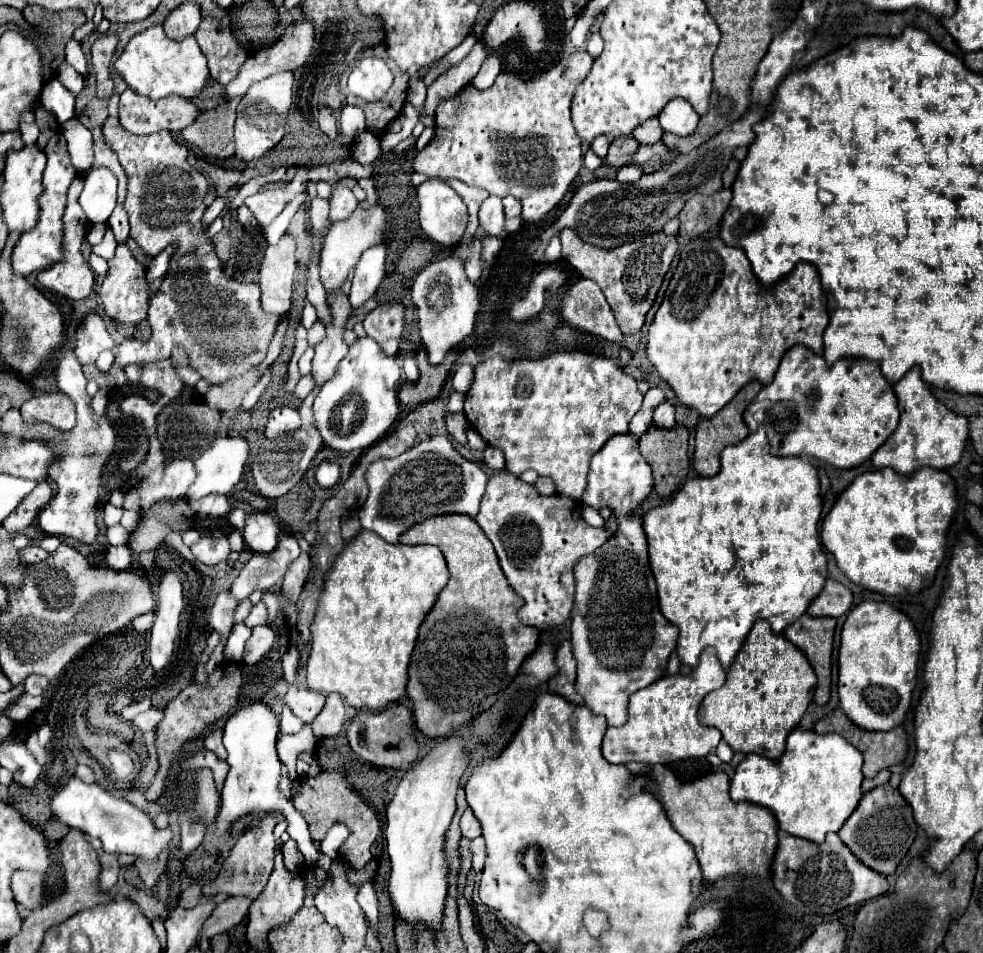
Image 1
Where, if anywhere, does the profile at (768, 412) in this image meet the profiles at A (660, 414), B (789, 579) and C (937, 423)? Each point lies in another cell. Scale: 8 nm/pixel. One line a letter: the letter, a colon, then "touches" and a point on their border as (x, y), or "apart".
A: apart
B: touches (776, 454)
C: touches (896, 426)

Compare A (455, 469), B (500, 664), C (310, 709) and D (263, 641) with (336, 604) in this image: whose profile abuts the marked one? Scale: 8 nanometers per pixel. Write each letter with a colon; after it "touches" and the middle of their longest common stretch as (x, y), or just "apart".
A: touches (380, 536)
B: touches (431, 607)
C: touches (314, 690)
D: apart

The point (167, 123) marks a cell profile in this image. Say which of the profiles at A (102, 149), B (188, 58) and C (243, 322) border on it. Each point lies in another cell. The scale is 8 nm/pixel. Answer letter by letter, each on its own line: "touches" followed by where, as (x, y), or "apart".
A: apart
B: touches (159, 97)
C: touches (127, 129)

